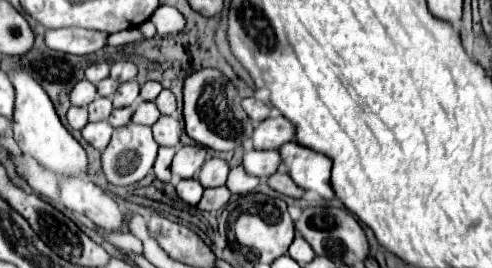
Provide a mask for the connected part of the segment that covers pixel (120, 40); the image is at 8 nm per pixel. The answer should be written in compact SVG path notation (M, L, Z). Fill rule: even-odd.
M131 27L131 29L110 34L107 39L107 45L122 47L126 44L137 43L143 40L145 40L145 38L142 33L138 30L138 28Z

